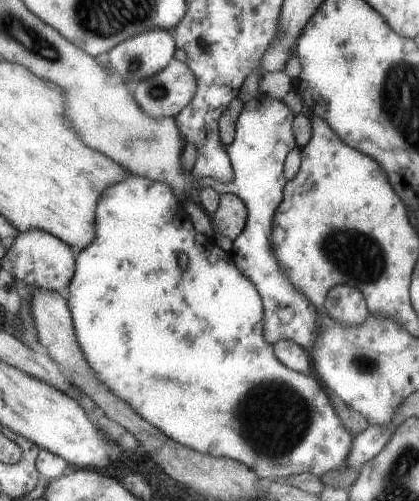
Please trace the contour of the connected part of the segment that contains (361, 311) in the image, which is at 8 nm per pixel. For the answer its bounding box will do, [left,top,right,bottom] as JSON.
[322,284,370,324]

